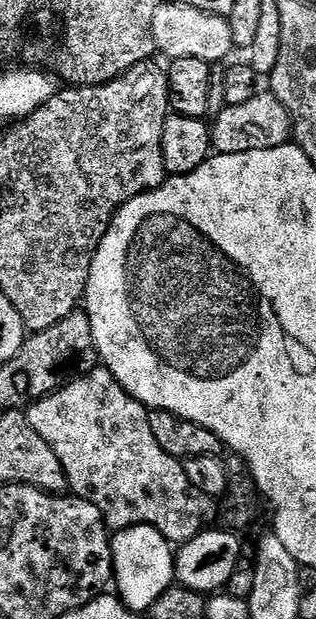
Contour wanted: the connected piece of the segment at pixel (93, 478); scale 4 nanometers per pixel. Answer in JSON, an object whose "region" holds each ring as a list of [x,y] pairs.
{"region":[[[95,368],[91,372],[84,372],[82,375],[76,376],[74,379],[76,381],[68,380],[66,383],[60,385],[54,393],[32,401],[26,410],[27,418],[33,427],[33,431],[37,431],[37,435],[41,435],[41,439],[45,439],[45,443],[49,443],[49,447],[53,447],[57,459],[61,459],[61,467],[67,476],[70,492],[74,496],[84,497],[86,501],[93,502],[101,511],[103,521],[107,524],[108,530],[111,531],[128,529],[134,525],[151,525],[157,531],[161,531],[161,535],[165,535],[165,539],[171,542],[172,546],[180,547],[193,539],[198,533],[208,528],[210,521],[207,520],[210,517],[212,520],[217,513],[216,502],[209,495],[192,489],[189,483],[189,475],[185,475],[185,471],[183,470],[183,461],[180,458],[169,455],[169,451],[165,451],[165,447],[161,447],[161,443],[153,435],[153,427],[149,427],[149,410],[147,406],[142,405],[133,395],[129,395],[125,391],[125,387],[121,387],[121,383],[117,383],[115,376],[105,368]]]}

